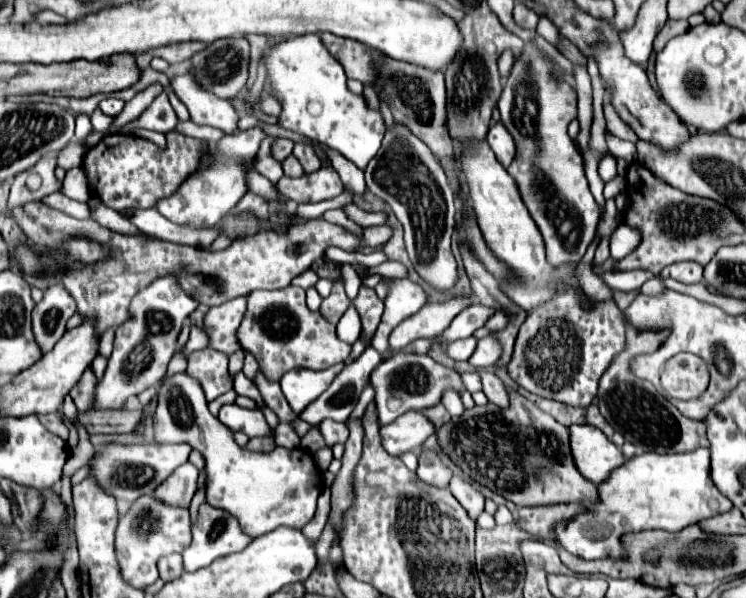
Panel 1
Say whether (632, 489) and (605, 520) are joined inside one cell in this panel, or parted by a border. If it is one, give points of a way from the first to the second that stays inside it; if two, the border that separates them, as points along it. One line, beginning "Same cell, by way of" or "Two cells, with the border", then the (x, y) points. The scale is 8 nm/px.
Same cell, by way of (603, 517)

